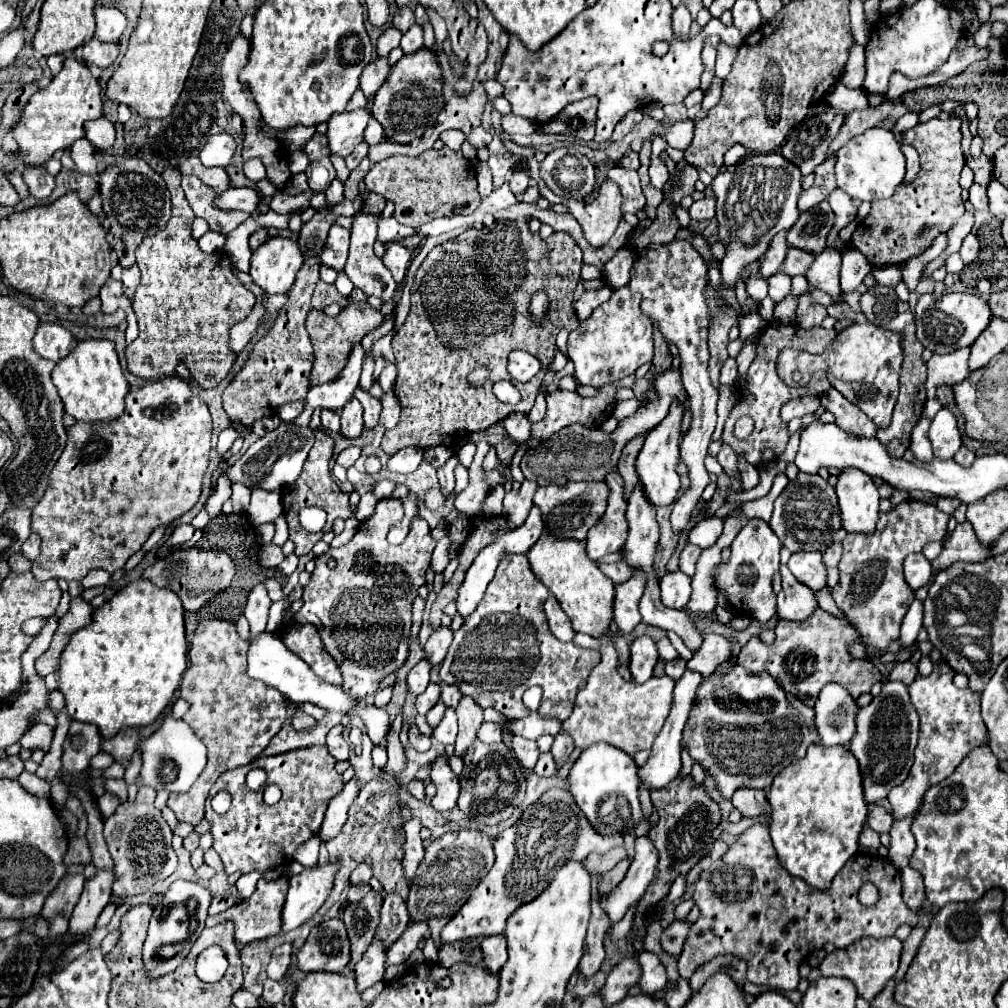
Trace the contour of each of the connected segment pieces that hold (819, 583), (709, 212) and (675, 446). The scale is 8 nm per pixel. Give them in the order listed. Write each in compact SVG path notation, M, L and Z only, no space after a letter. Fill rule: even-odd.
M820 552L792 554L788 560L788 568L810 590L820 590L826 586L826 566Z
M704 198L690 206L690 216L696 220L712 220L716 216L716 200Z
M674 402L670 406L668 416L652 430L646 434L644 446L636 458L636 472L642 482L642 488L646 490L648 502L652 502L656 508L658 506L670 506L676 500L676 494L680 490L680 476L676 474L676 464L680 458L680 422L686 406Z

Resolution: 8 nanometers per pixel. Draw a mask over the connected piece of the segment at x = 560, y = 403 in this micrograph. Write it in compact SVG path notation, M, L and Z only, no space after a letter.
M608 384L600 388L596 396L584 398L584 396L578 396L577 392L557 389L546 396L546 402L548 402L546 416L540 422L532 424L530 436L546 440L560 428L574 422L586 428L600 428L600 424L608 420L614 410L616 390L618 390L616 384Z

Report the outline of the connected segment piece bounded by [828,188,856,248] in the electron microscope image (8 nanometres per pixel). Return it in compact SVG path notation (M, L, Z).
M836 188L836 190L830 192L828 202L832 206L832 212L836 214L836 224L834 224L834 228L832 228L830 236L828 236L828 248L834 248L834 240L838 238L838 232L848 222L852 222L856 218L856 206L852 204L852 198L844 190L840 190L840 188Z

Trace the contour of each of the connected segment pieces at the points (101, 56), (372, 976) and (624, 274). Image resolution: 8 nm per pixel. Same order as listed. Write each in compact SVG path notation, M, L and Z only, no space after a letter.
M96 38L86 42L82 48L82 62L94 64L100 68L112 66L116 56L118 56L118 44L106 44L106 42L100 42Z
M374 940L362 960L354 966L354 976L356 976L356 986L358 992L364 992L366 988L374 986L384 978L384 960L386 960L386 950L380 946L380 940Z
M628 248L620 250L610 262L604 264L604 282L610 288L622 288L630 282L632 262L636 262L636 254Z

